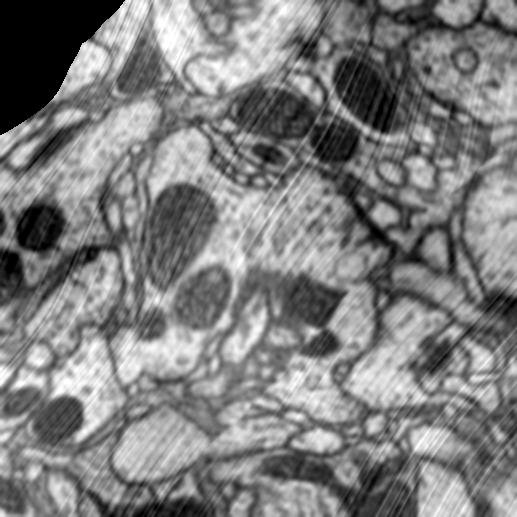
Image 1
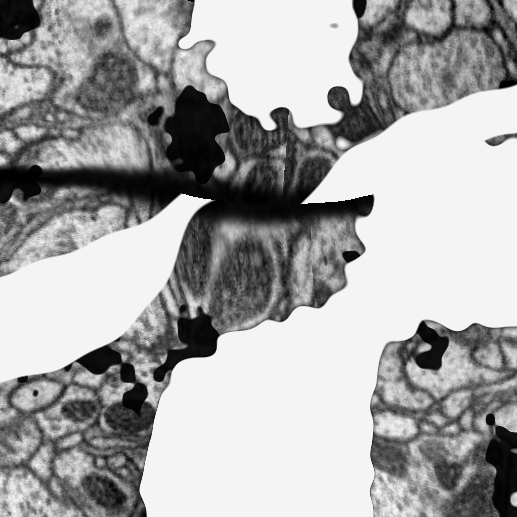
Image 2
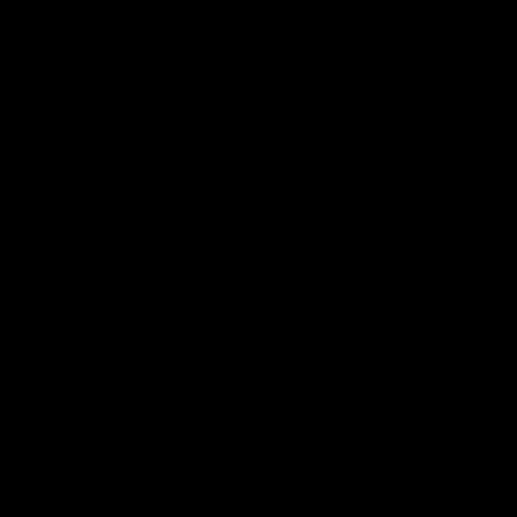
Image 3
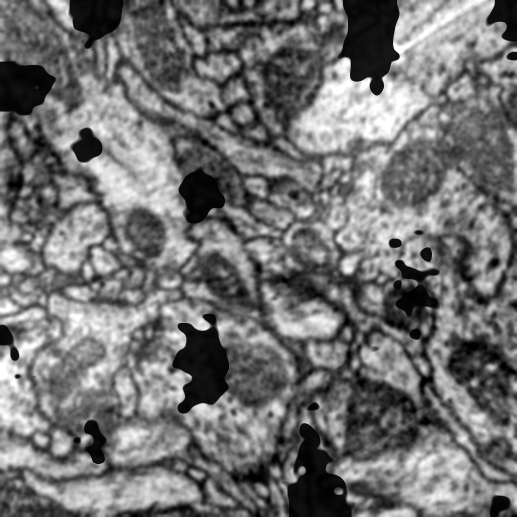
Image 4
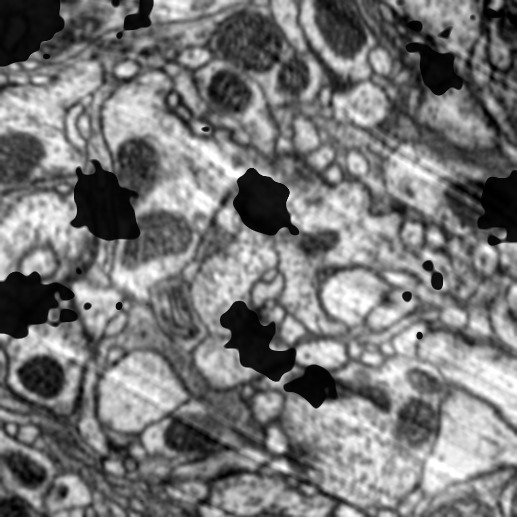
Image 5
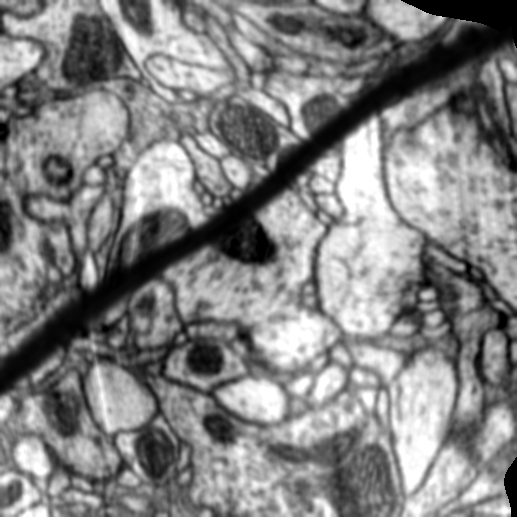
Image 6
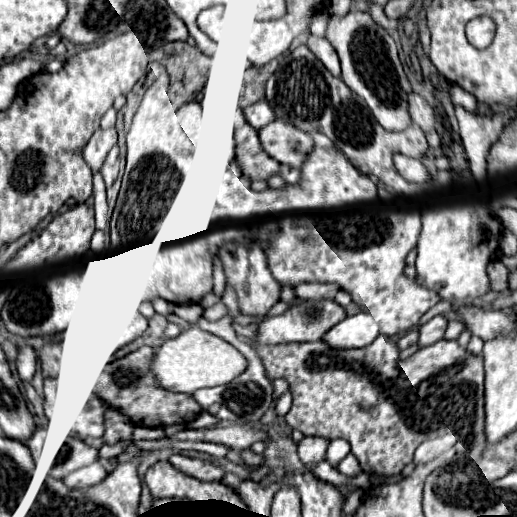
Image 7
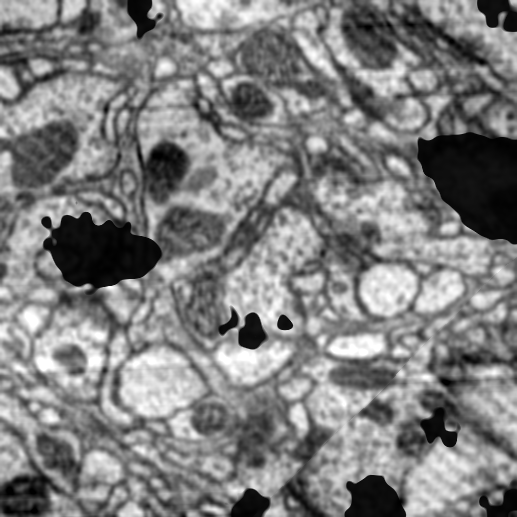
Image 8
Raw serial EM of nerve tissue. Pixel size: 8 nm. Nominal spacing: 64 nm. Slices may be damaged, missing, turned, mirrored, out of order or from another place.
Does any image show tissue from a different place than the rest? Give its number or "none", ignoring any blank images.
4

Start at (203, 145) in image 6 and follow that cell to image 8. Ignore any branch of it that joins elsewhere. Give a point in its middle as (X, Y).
(221, 69)

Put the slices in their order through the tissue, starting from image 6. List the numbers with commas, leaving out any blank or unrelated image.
6, 7, 1, 2, 5, 8

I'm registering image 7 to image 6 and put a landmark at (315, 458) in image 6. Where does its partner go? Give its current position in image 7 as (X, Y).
(387, 370)

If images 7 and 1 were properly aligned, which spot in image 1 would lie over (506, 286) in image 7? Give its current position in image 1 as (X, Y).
(439, 402)

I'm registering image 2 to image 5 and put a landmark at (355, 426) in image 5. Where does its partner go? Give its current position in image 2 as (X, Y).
(416, 497)

